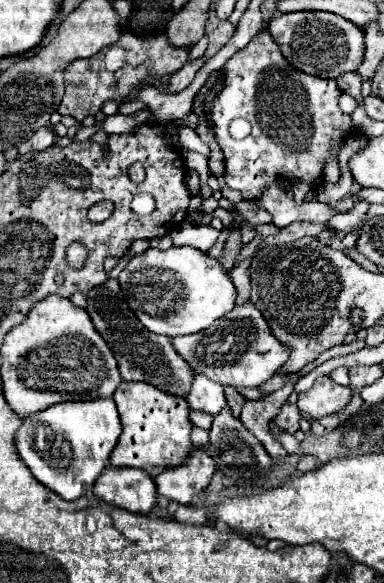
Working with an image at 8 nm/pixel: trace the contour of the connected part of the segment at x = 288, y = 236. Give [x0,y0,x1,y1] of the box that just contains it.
[262,222,332,246]

